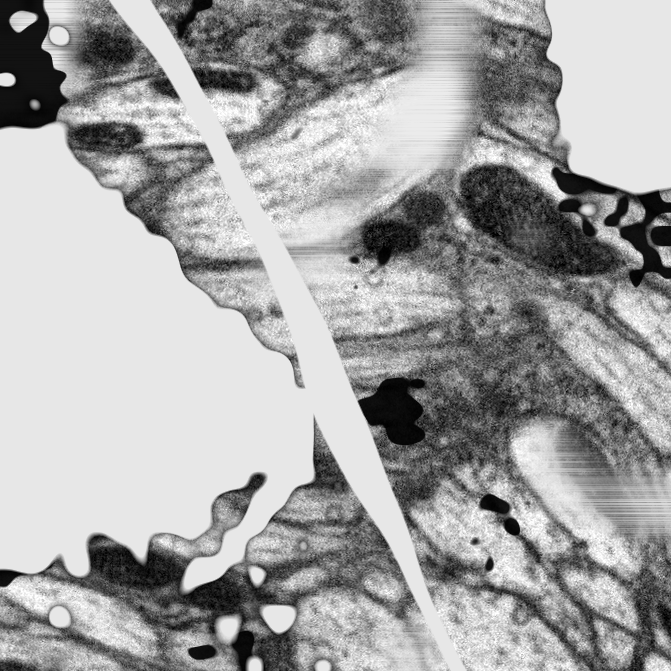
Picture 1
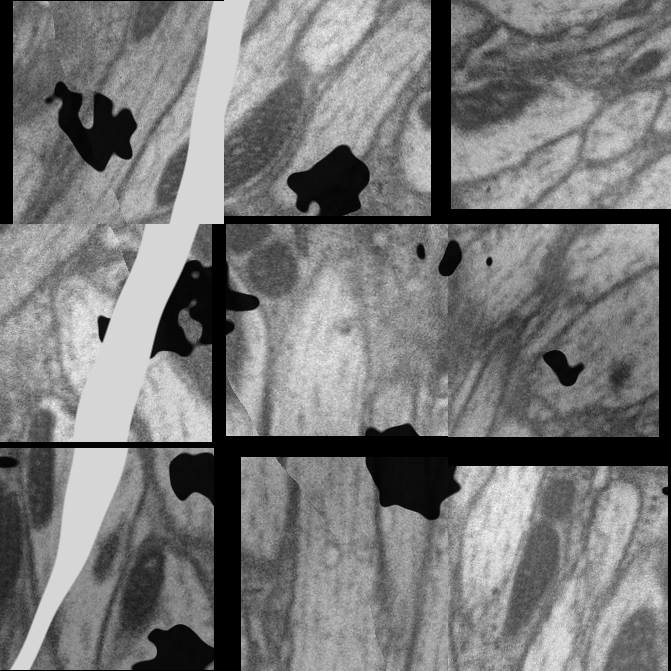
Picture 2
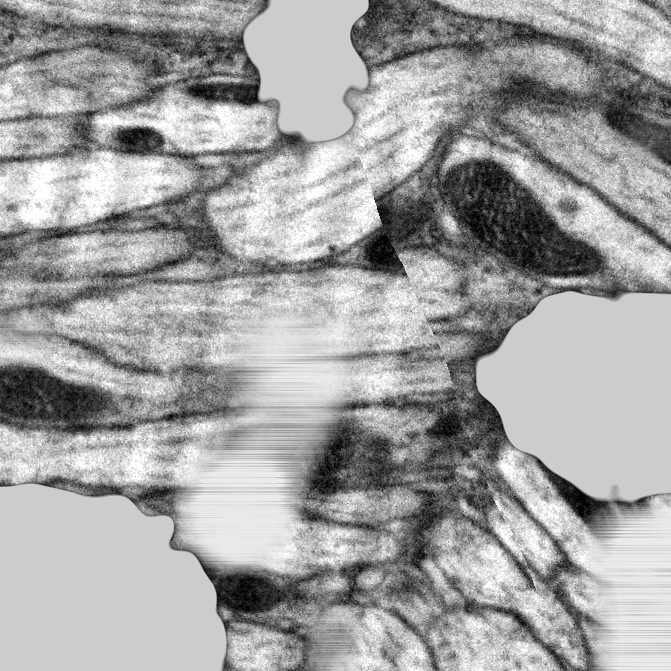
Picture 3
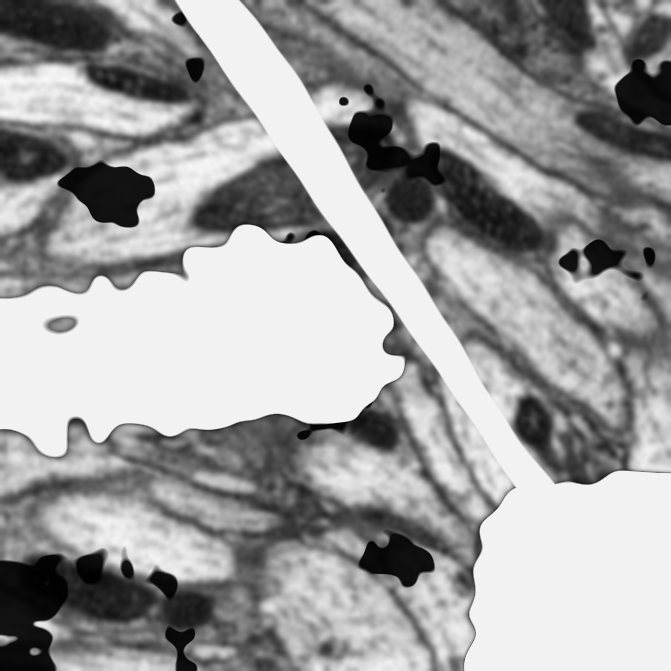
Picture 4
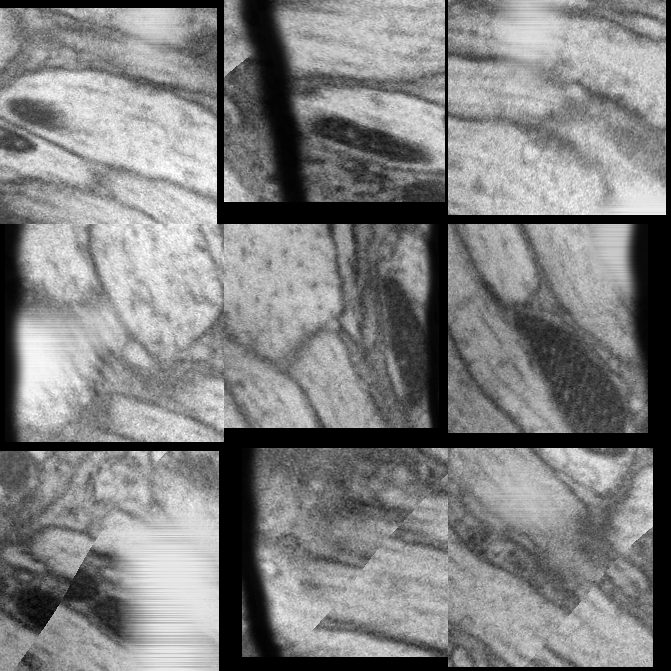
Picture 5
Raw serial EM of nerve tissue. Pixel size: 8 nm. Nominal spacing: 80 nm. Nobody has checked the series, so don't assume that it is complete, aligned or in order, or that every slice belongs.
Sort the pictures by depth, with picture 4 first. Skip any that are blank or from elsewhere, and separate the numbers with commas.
4, 2, 5, 1, 3

